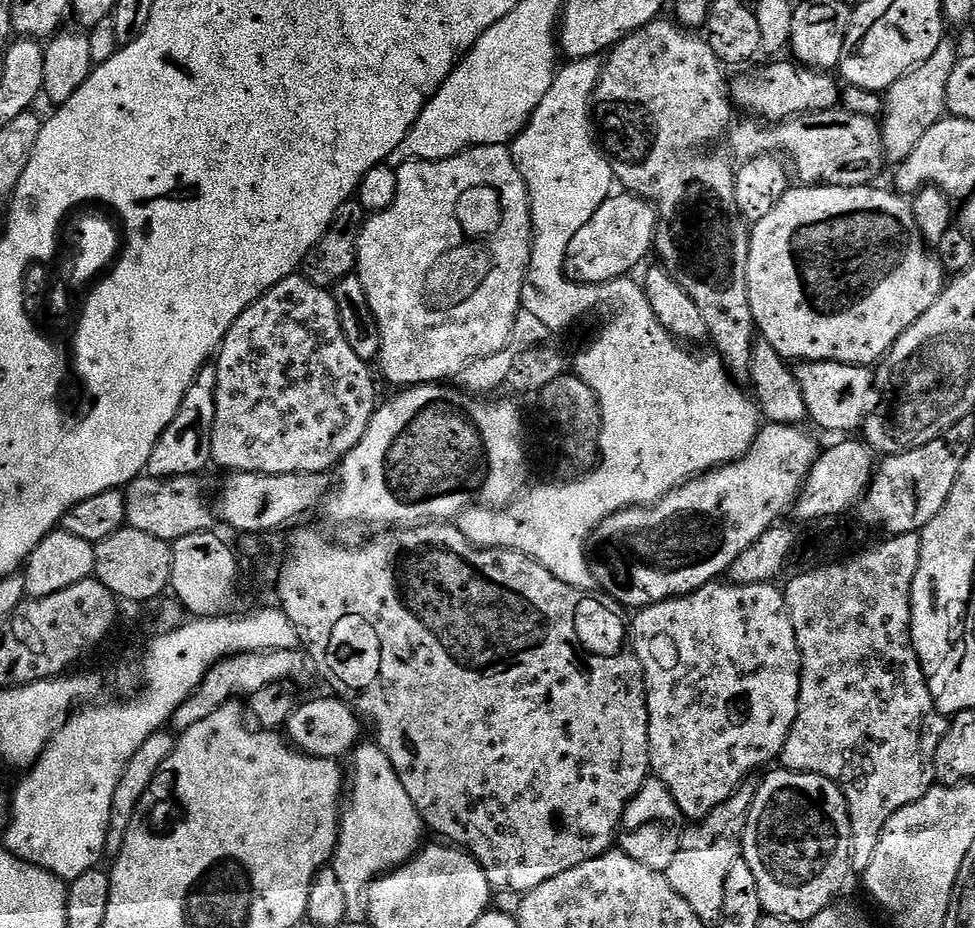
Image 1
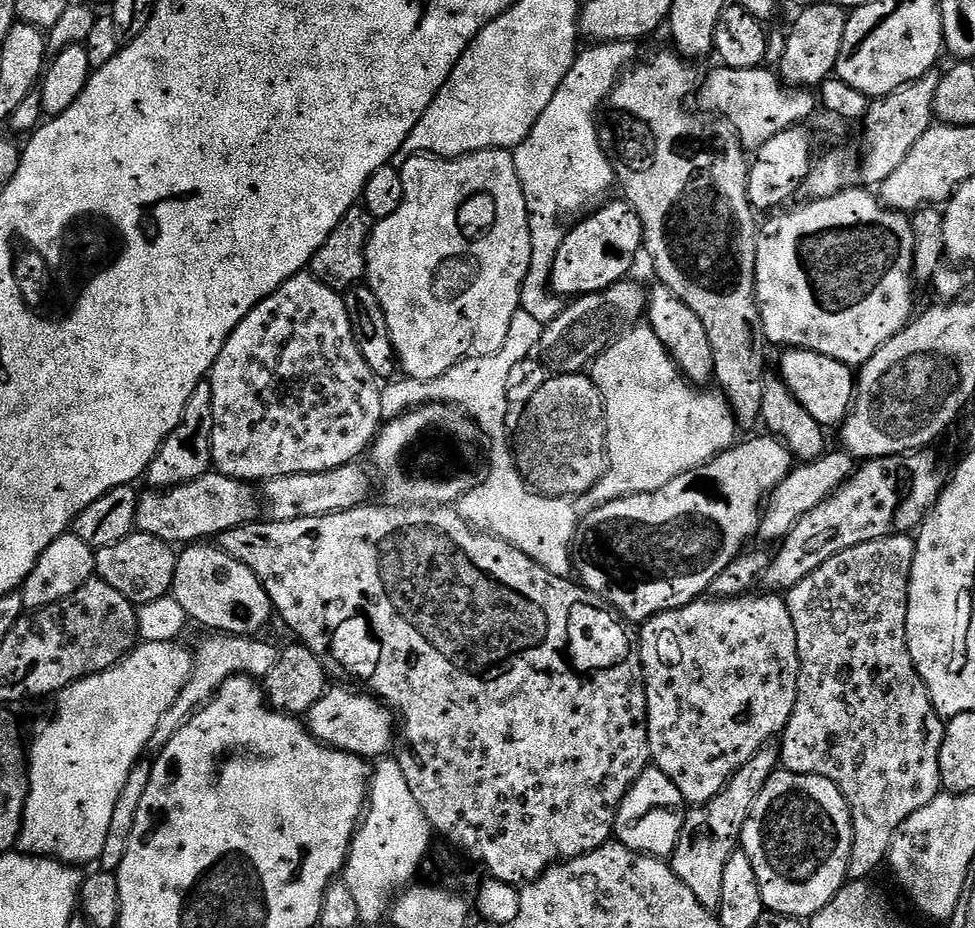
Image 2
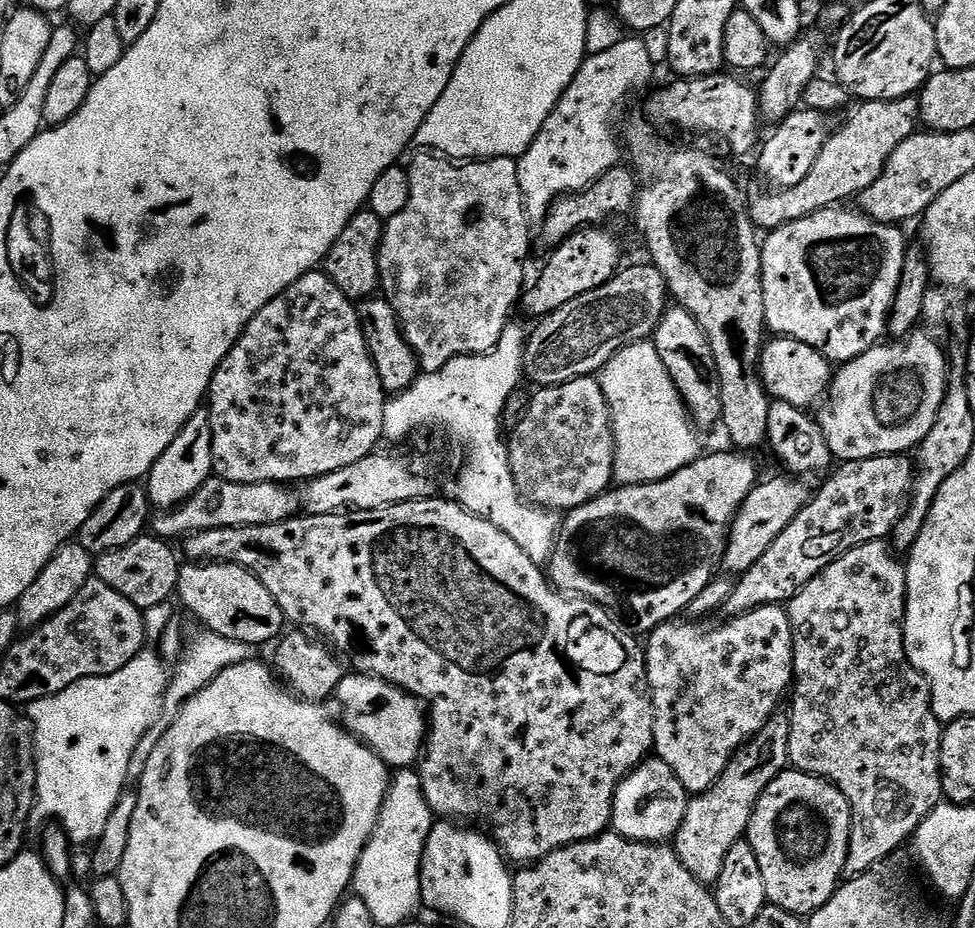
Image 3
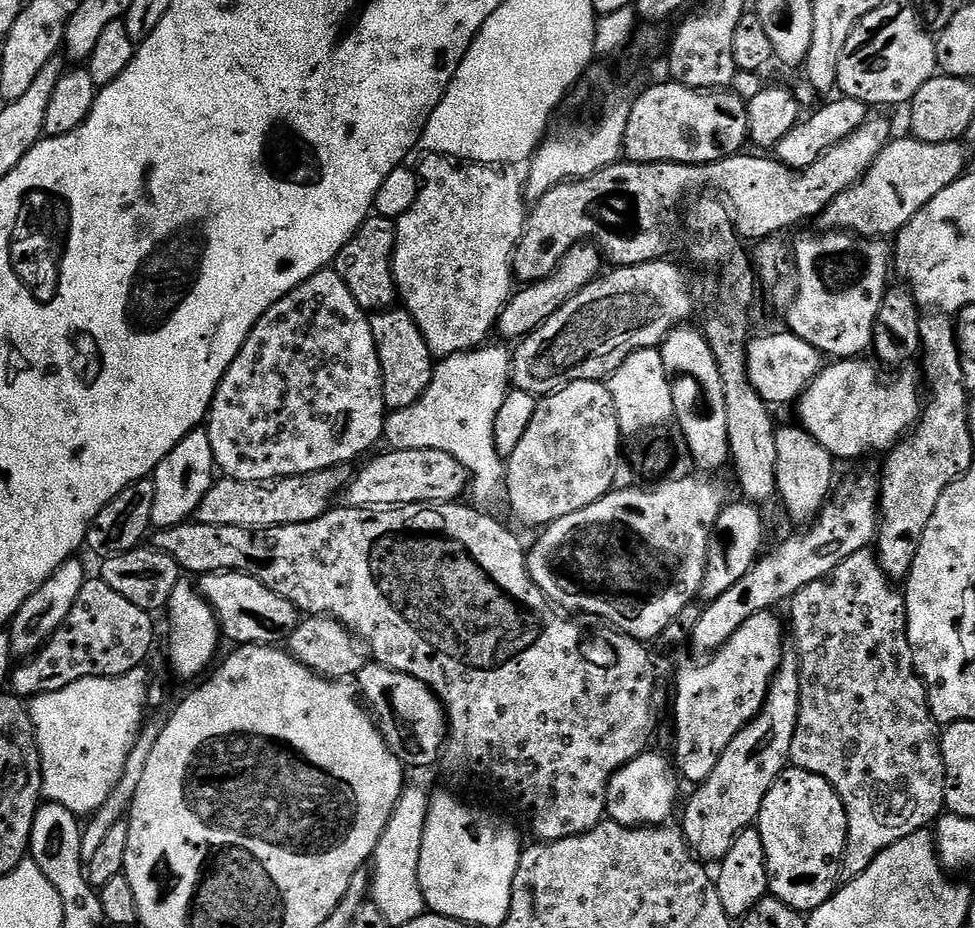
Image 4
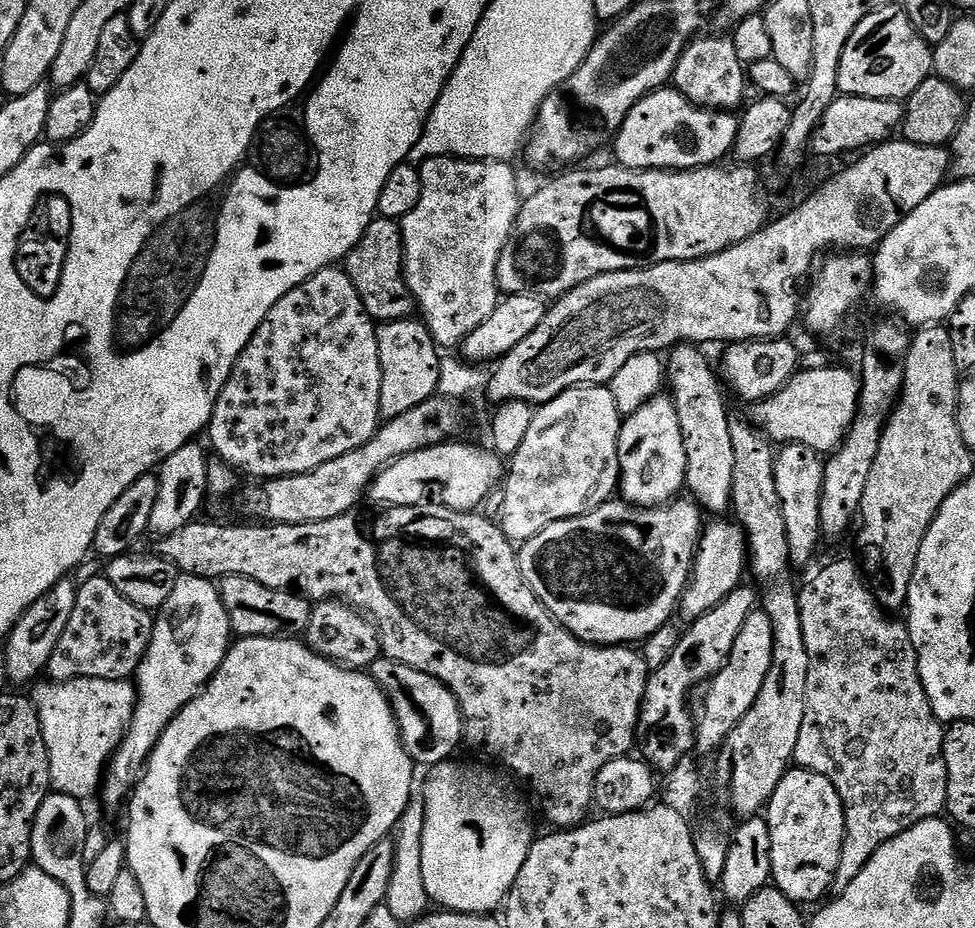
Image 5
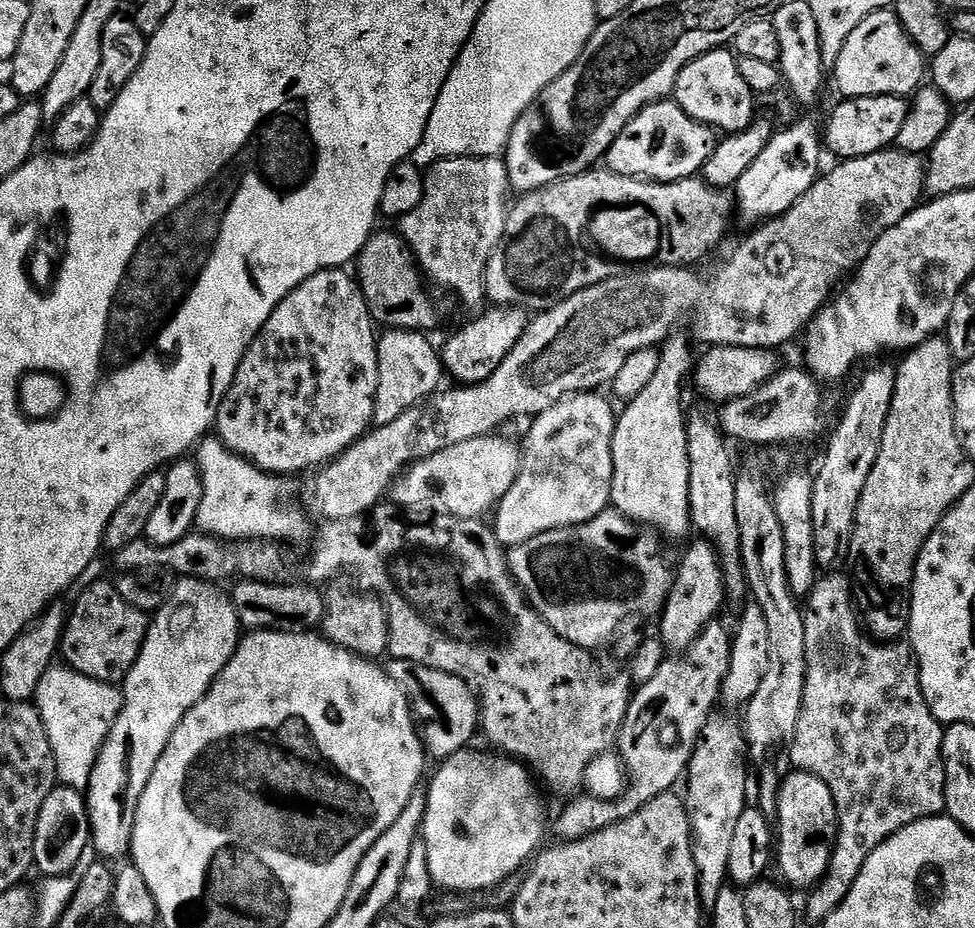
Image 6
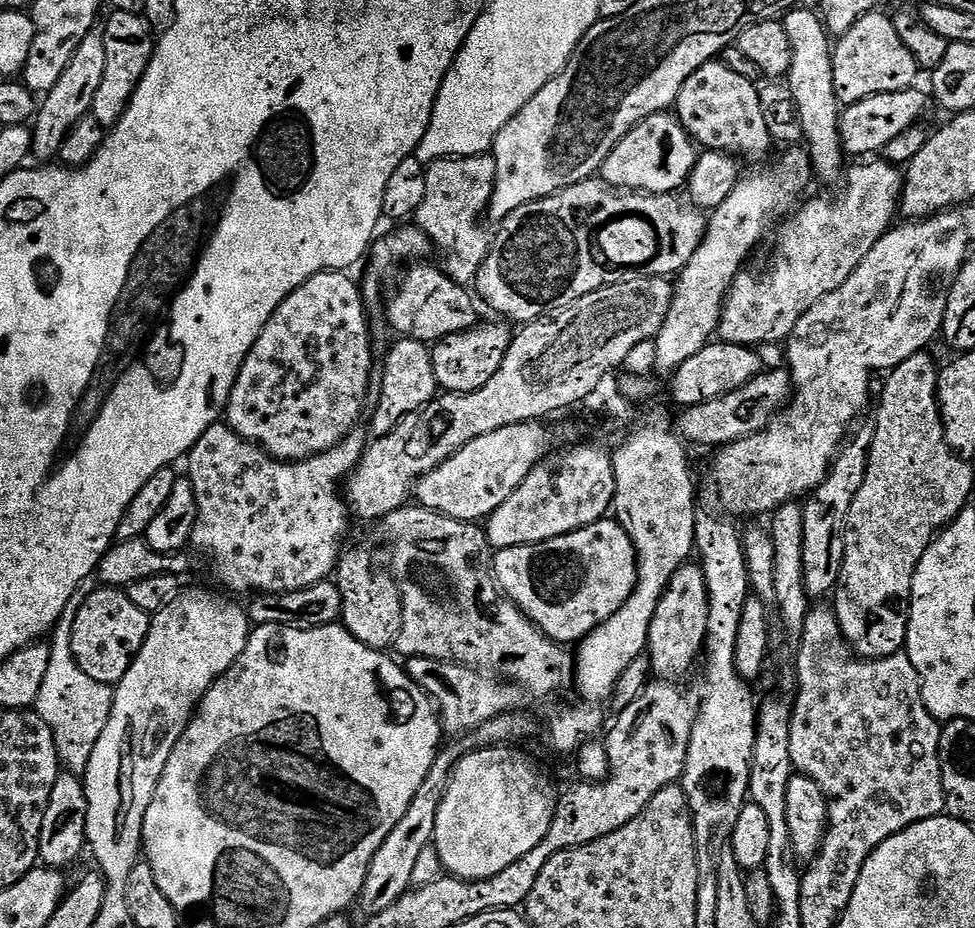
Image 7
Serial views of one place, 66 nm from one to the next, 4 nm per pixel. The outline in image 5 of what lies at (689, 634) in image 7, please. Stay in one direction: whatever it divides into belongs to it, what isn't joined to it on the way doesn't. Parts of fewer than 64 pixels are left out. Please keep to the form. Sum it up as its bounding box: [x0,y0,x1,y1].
[678,518,748,622]

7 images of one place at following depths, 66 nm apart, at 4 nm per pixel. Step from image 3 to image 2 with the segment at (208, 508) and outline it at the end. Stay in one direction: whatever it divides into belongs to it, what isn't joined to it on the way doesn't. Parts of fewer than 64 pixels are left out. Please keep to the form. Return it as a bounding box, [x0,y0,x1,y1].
[136,470,262,546]

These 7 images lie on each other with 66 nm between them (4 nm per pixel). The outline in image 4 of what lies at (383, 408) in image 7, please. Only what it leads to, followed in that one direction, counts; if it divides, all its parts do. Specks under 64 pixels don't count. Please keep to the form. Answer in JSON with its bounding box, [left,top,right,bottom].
[371,306,434,410]

